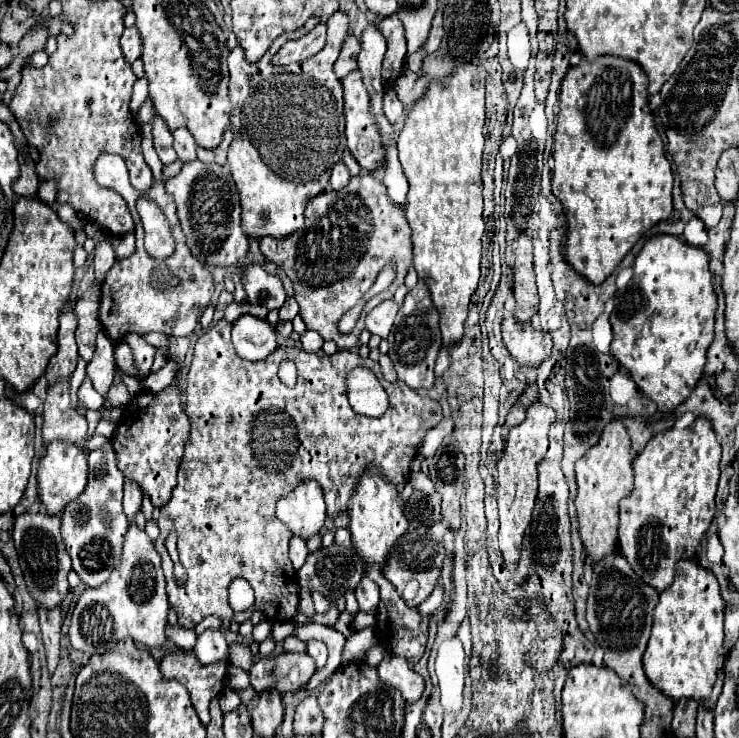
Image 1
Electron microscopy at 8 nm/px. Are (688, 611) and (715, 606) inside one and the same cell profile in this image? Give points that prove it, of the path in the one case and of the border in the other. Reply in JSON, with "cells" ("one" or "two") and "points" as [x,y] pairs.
{"cells":"one","points":[[700,604]]}

